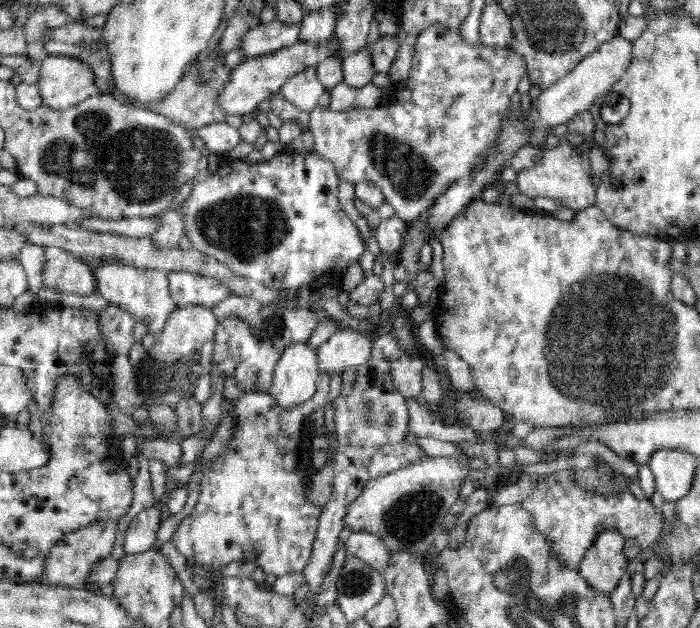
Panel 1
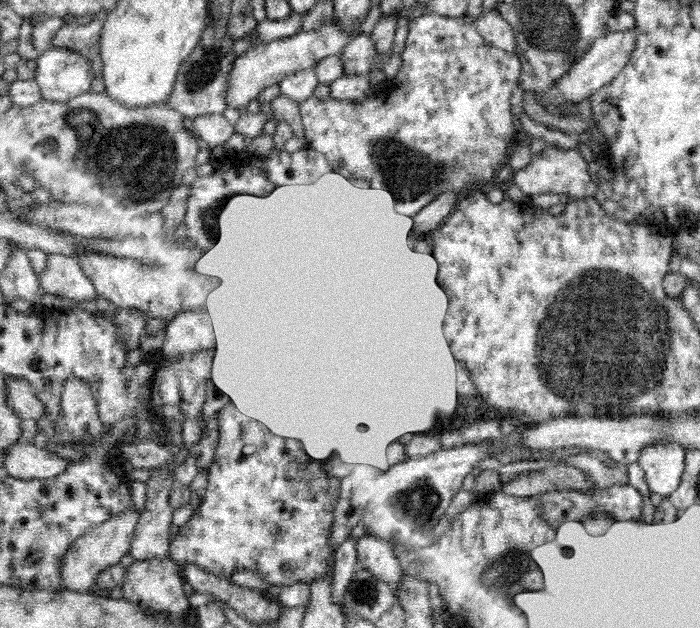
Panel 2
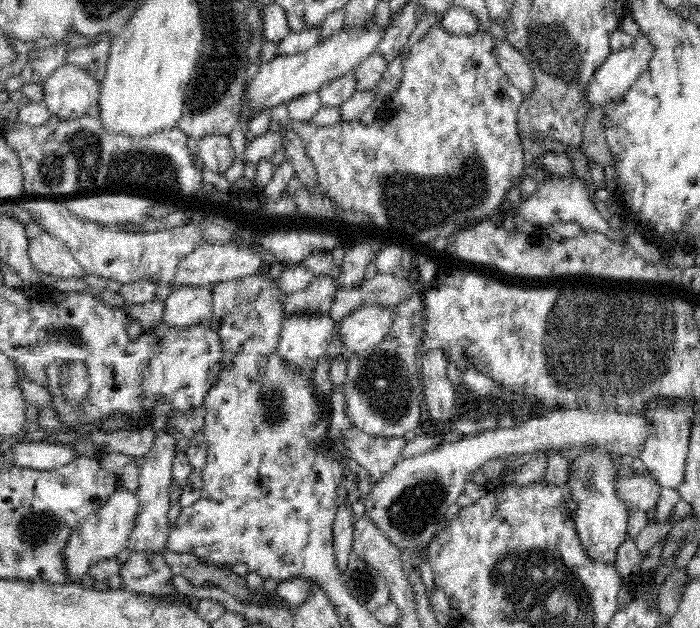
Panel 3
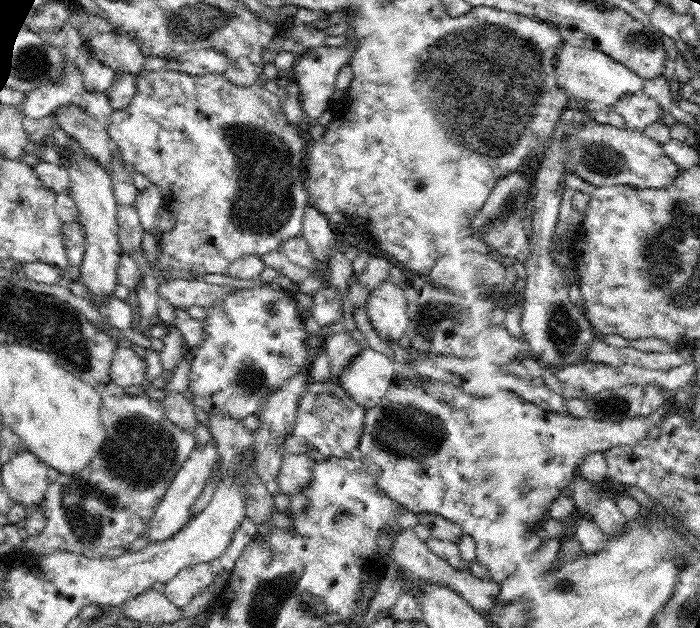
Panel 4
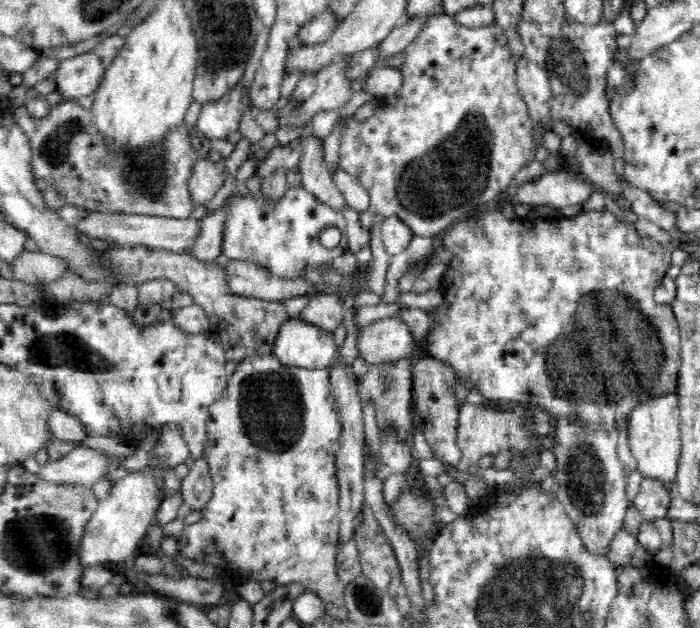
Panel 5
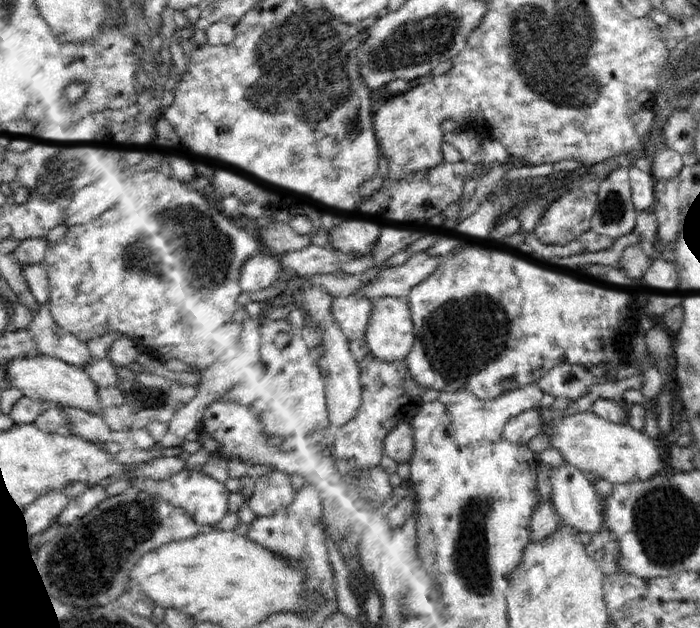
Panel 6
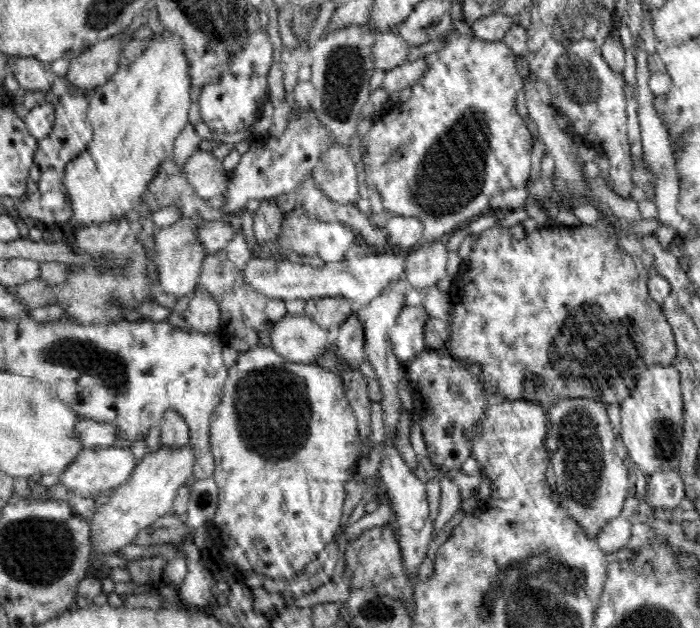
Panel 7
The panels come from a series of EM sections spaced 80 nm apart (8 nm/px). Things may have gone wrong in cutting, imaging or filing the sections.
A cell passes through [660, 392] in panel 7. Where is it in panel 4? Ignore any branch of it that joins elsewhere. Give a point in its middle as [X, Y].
[589, 75]

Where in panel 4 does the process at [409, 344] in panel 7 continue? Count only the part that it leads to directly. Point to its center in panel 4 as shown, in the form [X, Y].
[387, 308]

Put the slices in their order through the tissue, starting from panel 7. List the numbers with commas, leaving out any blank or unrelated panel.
7, 6, 5, 4, 3, 2, 1

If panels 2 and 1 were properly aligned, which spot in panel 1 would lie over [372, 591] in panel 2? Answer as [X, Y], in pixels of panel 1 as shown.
[366, 586]

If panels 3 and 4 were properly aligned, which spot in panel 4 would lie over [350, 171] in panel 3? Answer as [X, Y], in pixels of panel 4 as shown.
[201, 252]

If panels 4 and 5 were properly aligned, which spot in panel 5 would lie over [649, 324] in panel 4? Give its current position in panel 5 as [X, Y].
[454, 597]

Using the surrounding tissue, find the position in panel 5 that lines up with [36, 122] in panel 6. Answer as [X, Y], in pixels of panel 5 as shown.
[651, 80]

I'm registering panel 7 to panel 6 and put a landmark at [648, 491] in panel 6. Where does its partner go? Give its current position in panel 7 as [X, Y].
[74, 540]

